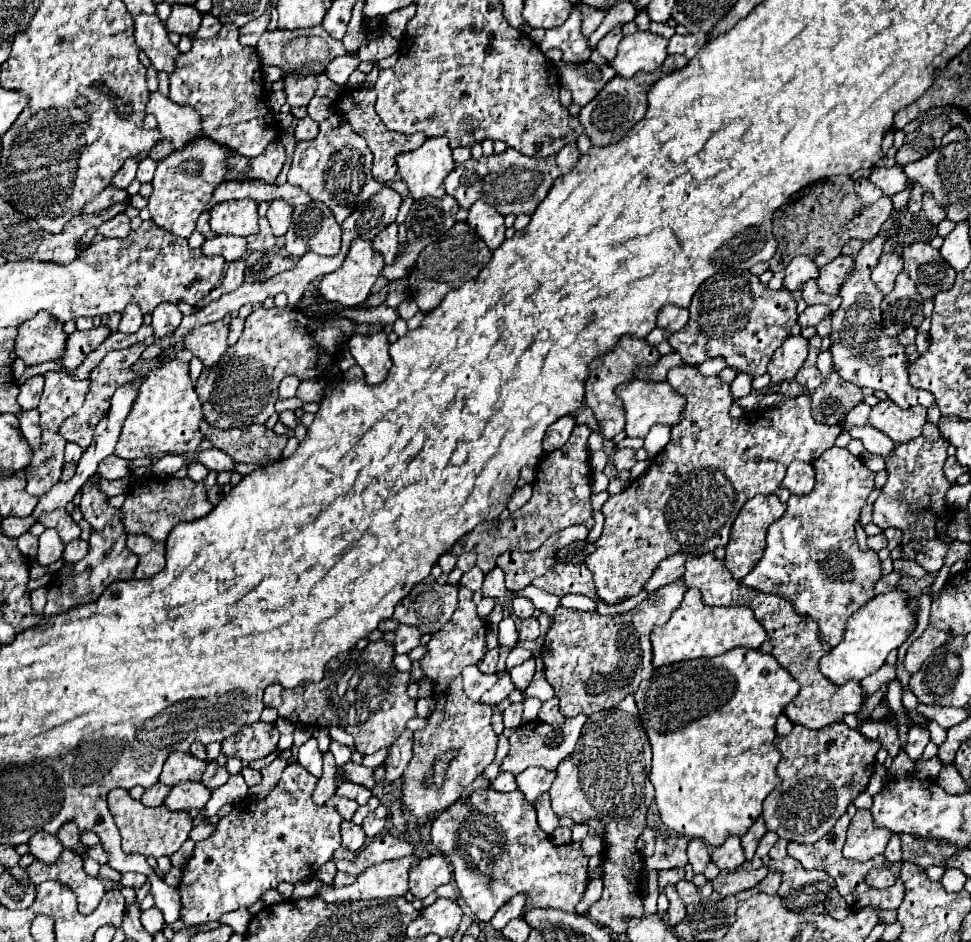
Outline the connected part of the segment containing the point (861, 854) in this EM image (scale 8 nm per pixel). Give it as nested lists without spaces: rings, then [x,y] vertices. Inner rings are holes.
[[[858,810],[848,826],[848,838],[844,844],[844,858],[866,862],[876,854],[882,854],[892,832],[888,828],[876,828],[872,824],[870,810]]]

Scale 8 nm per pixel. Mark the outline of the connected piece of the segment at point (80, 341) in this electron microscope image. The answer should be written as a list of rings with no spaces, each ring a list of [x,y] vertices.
[[[102,324],[98,328],[94,326],[90,330],[74,330],[68,336],[64,354],[60,356],[60,360],[56,360],[56,364],[62,368],[68,368],[68,370],[76,370],[84,362],[84,358],[106,340],[108,334],[110,334],[110,330]]]

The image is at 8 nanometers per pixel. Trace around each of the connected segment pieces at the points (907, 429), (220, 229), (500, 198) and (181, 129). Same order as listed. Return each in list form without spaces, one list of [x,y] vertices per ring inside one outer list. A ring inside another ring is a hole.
[[[892,400],[876,404],[870,412],[870,426],[884,432],[894,442],[908,442],[922,434],[926,424],[926,408],[900,408]]]
[[[228,200],[210,208],[210,228],[216,234],[250,236],[258,232],[258,202]]]
[[[576,142],[566,144],[556,156],[546,158],[530,158],[520,154],[518,150],[508,148],[502,154],[482,156],[482,158],[470,158],[462,164],[456,164],[456,168],[446,176],[444,186],[446,194],[454,196],[460,204],[460,208],[470,208],[476,200],[484,200],[486,204],[494,206],[502,216],[506,214],[532,214],[536,206],[544,200],[554,180],[570,170],[580,160],[580,152],[576,148]]]
[[[152,92],[146,104],[146,114],[152,114],[158,122],[158,132],[162,140],[150,150],[152,160],[162,160],[168,152],[182,148],[184,142],[192,142],[196,136],[204,135],[200,132],[200,116],[190,106],[182,106],[172,102],[168,96],[160,92]]]

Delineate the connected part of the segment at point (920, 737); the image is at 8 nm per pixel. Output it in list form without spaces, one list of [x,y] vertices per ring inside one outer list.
[[[912,726],[904,750],[912,760],[918,760],[920,754],[924,752],[924,748],[928,746],[928,742],[930,742],[930,732],[926,728],[922,728],[922,726]]]

